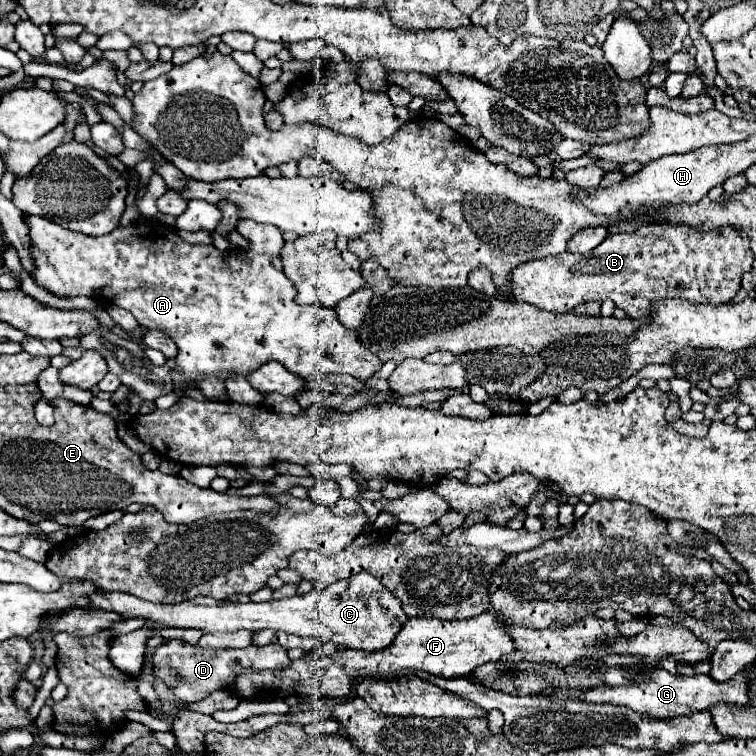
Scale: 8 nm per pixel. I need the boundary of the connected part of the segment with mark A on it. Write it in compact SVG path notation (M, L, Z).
M29 216L25 222L31 230L33 258L37 264L33 278L39 286L55 294L65 294L67 298L87 296L105 304L117 304L119 308L131 312L139 326L161 330L177 344L179 354L175 364L181 378L175 380L175 392L197 388L197 384L205 378L227 380L233 374L247 376L271 360L283 364L289 372L299 372L299 376L305 378L313 374L351 374L353 378L365 382L381 370L381 360L357 340L355 332L337 322L333 308L315 304L301 306L295 302L297 292L291 286L291 280L287 280L287 276L281 270L275 270L271 264L271 260L281 254L285 244L279 228L271 224L239 220L237 232L251 242L249 250L235 248L221 252L215 246L187 244L173 228L153 220L141 220L127 228L115 228L105 236L73 232L41 216Z

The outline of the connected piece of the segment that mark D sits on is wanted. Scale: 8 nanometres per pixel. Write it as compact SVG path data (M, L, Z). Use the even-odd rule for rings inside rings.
M165 640L153 654L153 672L157 678L161 678L167 688L177 696L181 702L199 702L207 698L211 692L217 692L225 688L227 684L235 682L237 674L243 670L279 670L287 668L291 660L287 658L287 650L279 646L247 646L243 650L201 650L197 646L191 646L183 640ZM175 674L183 678L181 684L175 684Z

